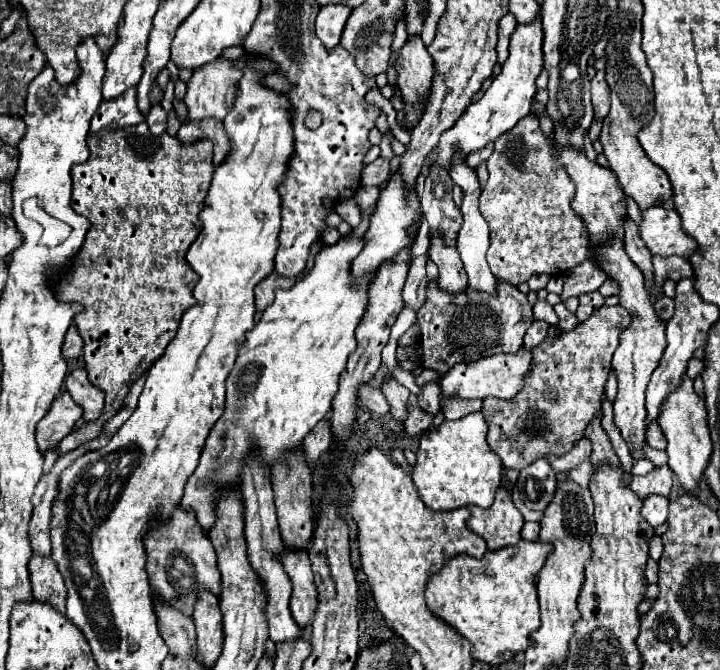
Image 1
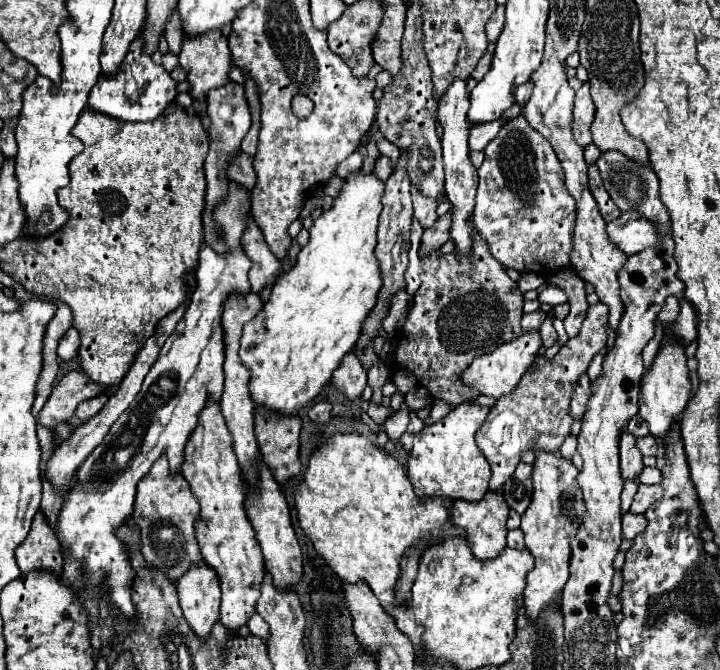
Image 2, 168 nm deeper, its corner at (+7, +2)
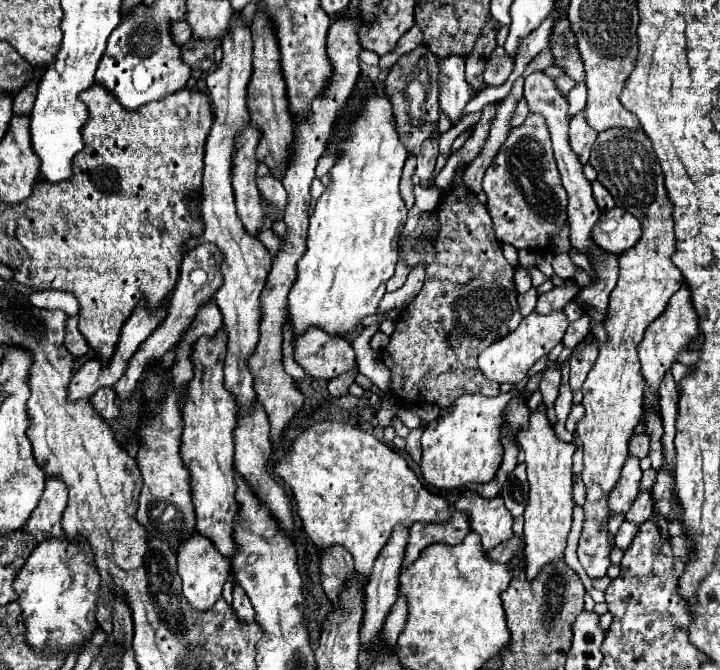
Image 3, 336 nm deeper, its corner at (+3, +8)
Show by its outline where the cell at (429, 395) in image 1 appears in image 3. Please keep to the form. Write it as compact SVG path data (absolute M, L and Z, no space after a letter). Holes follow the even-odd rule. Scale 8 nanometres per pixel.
M414 428L406 438L406 452L414 458L414 462L420 462L420 436L422 428Z

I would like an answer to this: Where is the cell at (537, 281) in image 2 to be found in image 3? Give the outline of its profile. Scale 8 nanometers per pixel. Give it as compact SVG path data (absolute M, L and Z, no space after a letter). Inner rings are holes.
M518 268L514 278L516 278L516 288L518 288L520 294L524 294L524 292L528 292L532 288L532 278L530 278L530 274L524 268Z

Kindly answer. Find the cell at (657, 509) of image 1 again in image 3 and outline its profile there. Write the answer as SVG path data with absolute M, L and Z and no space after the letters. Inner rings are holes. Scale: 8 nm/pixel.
M624 520L618 534L616 534L616 546L622 548L622 550L628 548L628 544L636 536L636 532L638 532L638 524L630 524L630 520Z

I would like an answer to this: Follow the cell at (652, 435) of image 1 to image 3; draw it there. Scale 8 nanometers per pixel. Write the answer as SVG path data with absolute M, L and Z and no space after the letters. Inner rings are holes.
M636 434L630 440L630 454L638 458L646 458L650 452L650 436L648 434Z

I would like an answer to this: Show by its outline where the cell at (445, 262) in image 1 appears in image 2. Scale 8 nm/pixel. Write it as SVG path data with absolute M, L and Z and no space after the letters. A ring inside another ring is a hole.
M410 186L410 192L412 192L412 202L414 202L414 216L418 218L418 222L424 226L424 228L428 228L428 226L432 226L436 220L438 220L438 216L436 216L436 202L432 200L432 198L428 198L428 196L424 196L420 190L418 190L418 186Z

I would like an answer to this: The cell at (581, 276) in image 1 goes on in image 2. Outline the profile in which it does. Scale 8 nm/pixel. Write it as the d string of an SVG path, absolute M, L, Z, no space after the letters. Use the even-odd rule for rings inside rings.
M546 318L546 322L540 326L540 334L542 334L542 342L544 342L544 348L550 348L554 342L556 342L556 330L552 326L552 320Z

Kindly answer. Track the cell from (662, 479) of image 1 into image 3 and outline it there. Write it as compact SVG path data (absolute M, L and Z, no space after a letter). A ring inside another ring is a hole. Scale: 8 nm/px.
M642 490L638 494L638 498L634 500L630 512L626 512L626 520L634 522L634 524L642 524L644 520L648 520L650 514L652 514L652 498L650 498L650 492Z

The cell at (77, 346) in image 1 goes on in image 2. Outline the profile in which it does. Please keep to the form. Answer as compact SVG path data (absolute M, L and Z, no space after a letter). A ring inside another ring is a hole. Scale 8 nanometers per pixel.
M70 328L58 342L58 356L60 360L72 360L78 354L80 348L80 336L76 328Z

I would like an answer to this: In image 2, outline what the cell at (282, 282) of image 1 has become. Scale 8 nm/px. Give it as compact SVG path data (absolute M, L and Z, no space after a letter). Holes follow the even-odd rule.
M254 218L248 220L240 244L242 244L244 254L252 260L250 284L252 284L252 292L258 294L266 284L272 284L282 276L280 262L278 262L278 258L274 258L274 254L266 246L262 230L254 222Z

